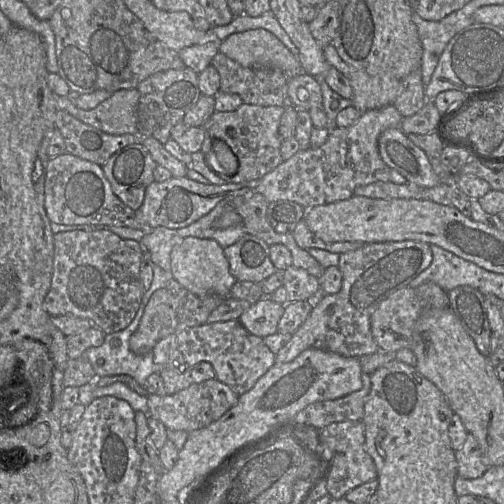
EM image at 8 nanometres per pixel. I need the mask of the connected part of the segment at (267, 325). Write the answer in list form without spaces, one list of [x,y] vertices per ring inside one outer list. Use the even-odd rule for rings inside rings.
[[[263,297],[245,310],[239,321],[251,334],[264,338],[277,333],[284,309],[285,304],[277,303],[270,297]]]

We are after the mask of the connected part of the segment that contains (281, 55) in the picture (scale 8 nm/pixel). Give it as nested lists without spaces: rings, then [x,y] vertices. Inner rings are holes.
[[[263,28],[231,34],[219,43],[219,51],[244,67],[273,68],[288,77],[306,73],[297,55]]]

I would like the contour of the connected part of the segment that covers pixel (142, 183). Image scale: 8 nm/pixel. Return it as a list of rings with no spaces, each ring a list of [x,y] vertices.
[[[138,142],[114,153],[102,169],[114,194],[136,211],[143,204],[147,187],[154,182],[157,166],[146,147]]]

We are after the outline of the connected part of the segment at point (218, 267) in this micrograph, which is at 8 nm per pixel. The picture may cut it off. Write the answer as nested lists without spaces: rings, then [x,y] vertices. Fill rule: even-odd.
[[[187,237],[175,246],[171,252],[170,270],[174,280],[184,289],[198,297],[217,295],[229,297],[229,293],[237,280],[229,270],[229,263],[224,255],[224,249],[214,240]]]

